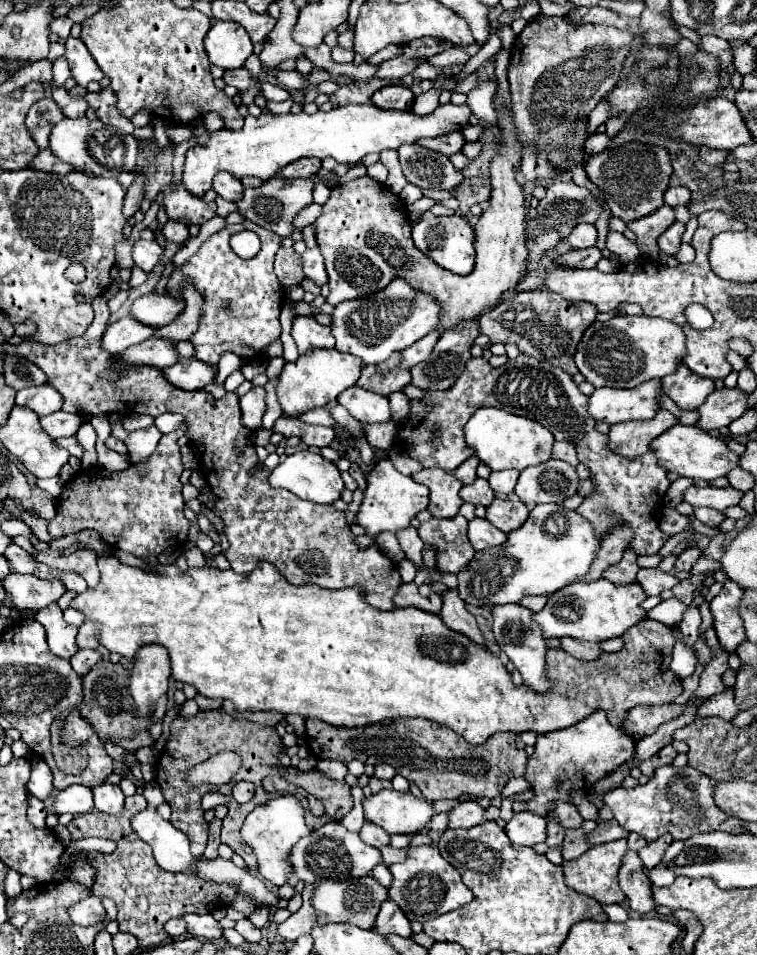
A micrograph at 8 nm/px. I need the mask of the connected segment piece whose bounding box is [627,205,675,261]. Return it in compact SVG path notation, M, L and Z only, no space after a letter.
M669 205L659 207L647 217L629 221L627 227L637 235L635 243L641 251L641 255L649 261L657 261L659 257L659 247L657 247L657 237L675 221L675 211Z

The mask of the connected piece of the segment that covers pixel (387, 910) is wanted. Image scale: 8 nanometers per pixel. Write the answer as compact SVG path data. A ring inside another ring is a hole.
M387 899L381 905L381 911L377 915L377 925L375 931L385 935L385 933L397 933L401 937L411 937L411 925L405 913L395 905L395 901Z

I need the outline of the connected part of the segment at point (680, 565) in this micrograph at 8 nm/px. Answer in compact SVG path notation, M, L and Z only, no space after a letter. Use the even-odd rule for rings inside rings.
M689 547L689 549L685 549L679 557L677 557L677 561L675 561L675 571L691 571L691 567L693 567L693 563L697 561L701 557L701 551L697 549L697 547Z

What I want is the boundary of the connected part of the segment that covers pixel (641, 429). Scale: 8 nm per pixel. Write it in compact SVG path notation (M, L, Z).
M659 409L653 419L617 423L609 431L609 447L615 453L621 453L623 457L643 455L653 439L657 439L661 433L665 433L677 423L677 415L663 409Z

